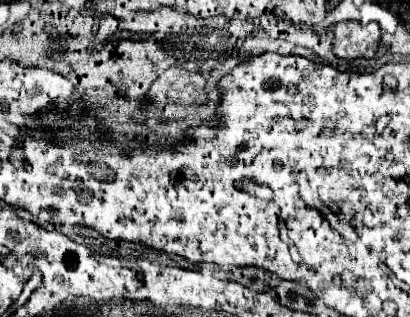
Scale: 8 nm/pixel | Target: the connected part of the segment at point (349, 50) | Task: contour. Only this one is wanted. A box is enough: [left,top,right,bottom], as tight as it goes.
[333,22,381,60]

